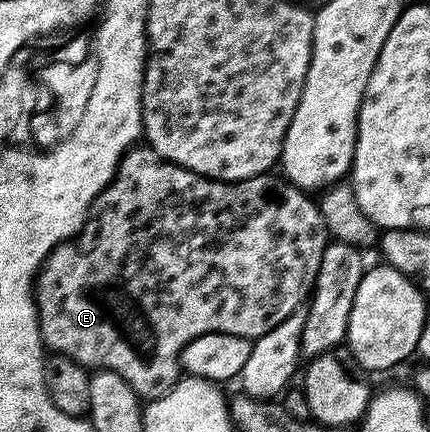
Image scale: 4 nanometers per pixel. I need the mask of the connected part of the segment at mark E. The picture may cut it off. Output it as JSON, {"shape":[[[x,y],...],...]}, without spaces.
{"shape":[[[135,146],[118,163],[112,182],[94,199],[82,231],[72,240],[55,246],[42,263],[34,286],[34,295],[38,302],[38,325],[43,345],[51,353],[72,358],[87,370],[115,372],[132,386],[134,393],[143,401],[159,400],[163,394],[179,379],[180,357],[184,346],[200,334],[223,332],[229,336],[249,336],[257,338],[268,334],[272,326],[280,326],[284,318],[307,303],[314,291],[316,274],[320,270],[320,258],[328,243],[326,223],[317,203],[309,200],[307,193],[291,184],[278,174],[253,176],[247,180],[209,180],[184,166],[176,166],[148,146]]]}

